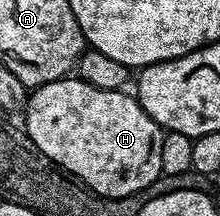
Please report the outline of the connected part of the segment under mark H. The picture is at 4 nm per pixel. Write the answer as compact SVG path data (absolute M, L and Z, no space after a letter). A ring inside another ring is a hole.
M77 76L59 78L50 84L35 87L28 95L28 105L23 111L23 129L28 138L50 160L57 162L73 178L84 183L89 190L103 198L128 197L146 188L161 176L162 140L165 131L142 108L142 104L131 93L123 89L96 88Z

